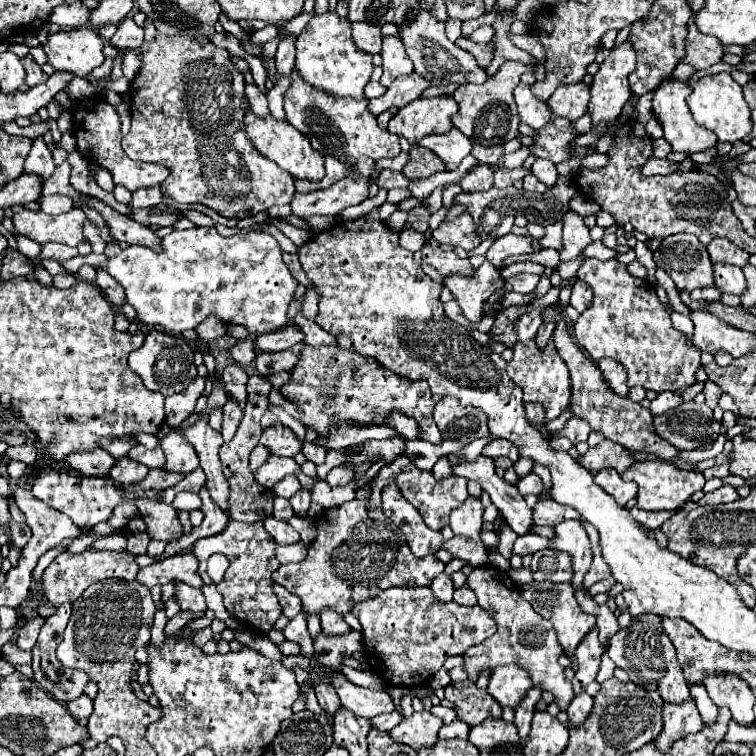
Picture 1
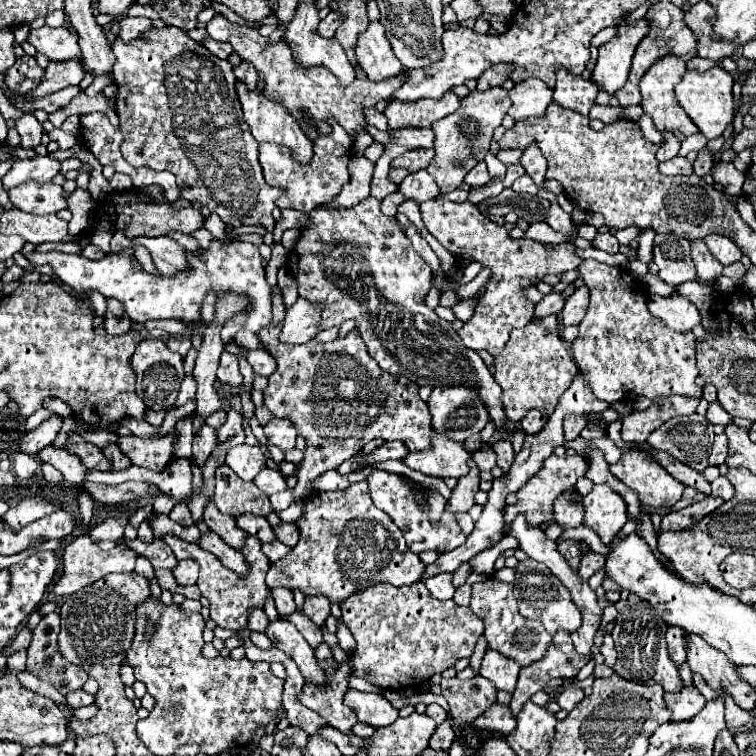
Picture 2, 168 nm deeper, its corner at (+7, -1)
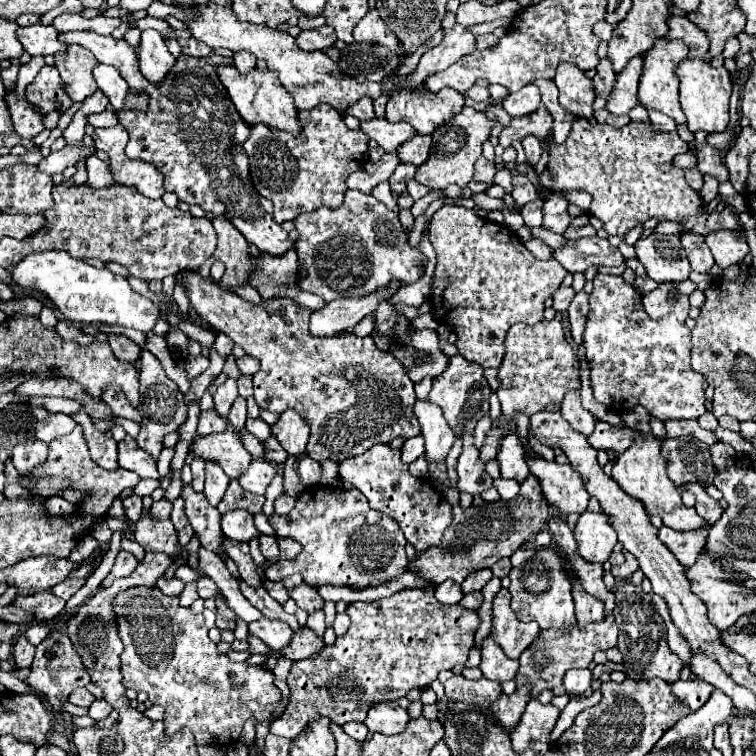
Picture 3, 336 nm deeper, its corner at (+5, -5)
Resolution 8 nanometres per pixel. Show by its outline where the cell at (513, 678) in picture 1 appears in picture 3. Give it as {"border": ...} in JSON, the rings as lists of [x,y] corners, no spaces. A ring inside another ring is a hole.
{"border":[[[487,637],[487,639],[483,641],[481,665],[479,665],[479,669],[483,671],[485,679],[505,683],[505,681],[511,681],[511,679],[517,675],[519,661],[509,659],[509,657],[499,649],[499,645],[497,645],[491,637]]]}

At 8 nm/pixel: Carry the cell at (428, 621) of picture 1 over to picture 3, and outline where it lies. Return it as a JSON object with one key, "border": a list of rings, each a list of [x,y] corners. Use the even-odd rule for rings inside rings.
{"border":[[[433,587],[425,589],[403,589],[391,597],[379,601],[355,601],[347,605],[351,617],[351,627],[343,637],[337,637],[333,647],[325,647],[319,655],[303,661],[293,661],[287,675],[287,685],[291,687],[291,697],[285,713],[269,725],[273,735],[297,737],[301,729],[319,717],[329,717],[331,721],[345,725],[349,721],[363,721],[369,705],[379,701],[395,701],[405,697],[413,687],[429,687],[439,671],[453,669],[469,659],[475,643],[475,631],[479,627],[479,617],[475,611],[463,609],[461,605],[443,605],[435,601]]]}

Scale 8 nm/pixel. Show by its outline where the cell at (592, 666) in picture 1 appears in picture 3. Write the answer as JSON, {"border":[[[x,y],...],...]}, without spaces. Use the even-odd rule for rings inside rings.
{"border":[[[575,581],[573,585],[573,599],[575,599],[575,613],[577,613],[577,625],[585,627],[589,623],[601,623],[605,619],[603,603],[589,593],[583,591],[583,587]]]}

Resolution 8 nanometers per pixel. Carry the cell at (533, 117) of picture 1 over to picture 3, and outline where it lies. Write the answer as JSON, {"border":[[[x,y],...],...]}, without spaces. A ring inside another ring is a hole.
{"border":[[[535,83],[525,85],[517,93],[509,93],[509,97],[503,101],[503,109],[511,117],[525,117],[541,107],[541,93]]]}

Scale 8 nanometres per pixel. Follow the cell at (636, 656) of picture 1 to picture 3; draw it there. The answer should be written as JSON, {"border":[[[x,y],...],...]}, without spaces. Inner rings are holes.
{"border":[[[621,583],[615,587],[615,621],[619,625],[619,641],[617,641],[617,649],[623,655],[623,669],[625,675],[633,681],[641,681],[641,679],[653,679],[659,677],[667,683],[675,683],[679,681],[679,673],[683,669],[683,663],[679,661],[679,657],[669,649],[667,645],[667,629],[665,623],[661,619],[661,615],[655,611],[655,605],[651,601],[651,595],[647,595],[639,585],[631,585],[631,583]]]}

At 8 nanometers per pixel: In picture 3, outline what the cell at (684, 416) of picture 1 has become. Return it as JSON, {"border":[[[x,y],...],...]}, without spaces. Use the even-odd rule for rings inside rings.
{"border":[[[667,437],[661,441],[661,455],[667,459],[667,475],[677,487],[683,483],[701,483],[707,487],[711,477],[715,477],[709,445],[697,437]]]}

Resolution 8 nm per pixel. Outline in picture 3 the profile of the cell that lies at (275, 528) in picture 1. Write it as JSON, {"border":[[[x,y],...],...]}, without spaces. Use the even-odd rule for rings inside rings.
{"border":[[[243,511],[225,513],[221,521],[221,529],[223,529],[223,535],[235,541],[251,541],[253,537],[261,537],[261,533],[253,523],[253,515]]]}

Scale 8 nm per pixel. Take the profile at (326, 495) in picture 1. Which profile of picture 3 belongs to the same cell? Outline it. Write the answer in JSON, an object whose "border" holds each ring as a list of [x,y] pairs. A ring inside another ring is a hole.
{"border":[[[419,401],[413,407],[425,439],[425,459],[429,465],[441,465],[445,463],[451,445],[455,441],[455,435],[451,433],[451,427],[445,423],[445,417],[441,409],[431,401]]]}

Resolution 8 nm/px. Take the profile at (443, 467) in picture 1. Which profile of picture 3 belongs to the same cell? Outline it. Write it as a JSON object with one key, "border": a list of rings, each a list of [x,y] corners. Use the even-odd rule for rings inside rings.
{"border":[[[183,269],[175,275],[175,281],[183,285],[191,307],[197,315],[207,321],[217,331],[229,335],[235,343],[239,343],[247,355],[261,361],[261,371],[253,375],[253,389],[255,401],[261,409],[279,413],[287,409],[295,409],[309,425],[311,437],[307,443],[307,455],[315,461],[343,461],[353,455],[361,455],[371,449],[375,443],[391,443],[397,437],[411,439],[421,433],[419,421],[415,419],[413,405],[415,405],[415,389],[413,381],[403,371],[403,365],[395,361],[387,351],[381,351],[373,337],[357,337],[353,333],[341,333],[339,337],[311,337],[307,333],[307,317],[311,309],[303,309],[295,305],[291,299],[273,297],[263,301],[261,305],[251,305],[249,301],[241,299],[235,293],[223,293],[217,283],[209,281],[207,277],[199,275],[197,271]]]}

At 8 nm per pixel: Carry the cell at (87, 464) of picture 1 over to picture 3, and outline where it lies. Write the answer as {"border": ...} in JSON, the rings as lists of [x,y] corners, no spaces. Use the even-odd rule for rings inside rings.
{"border":[[[29,441],[29,443],[19,443],[15,449],[13,449],[13,465],[15,469],[23,475],[31,473],[33,469],[37,469],[39,465],[43,465],[43,461],[47,461],[47,455],[49,455],[49,447],[43,445],[41,441]]]}

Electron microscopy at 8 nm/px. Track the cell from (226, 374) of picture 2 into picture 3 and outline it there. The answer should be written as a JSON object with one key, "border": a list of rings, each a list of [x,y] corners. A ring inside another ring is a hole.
{"border":[[[229,377],[225,383],[221,383],[221,385],[217,387],[217,393],[213,395],[217,413],[219,413],[221,417],[227,417],[233,401],[235,401],[235,397],[237,397],[237,379],[231,379],[231,377]]]}

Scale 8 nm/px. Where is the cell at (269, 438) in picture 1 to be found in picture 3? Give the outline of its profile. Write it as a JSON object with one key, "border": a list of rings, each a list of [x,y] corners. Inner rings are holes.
{"border":[[[289,409],[289,411],[281,413],[279,421],[273,425],[273,437],[281,443],[281,447],[289,455],[301,455],[301,453],[305,453],[309,429],[307,429],[307,423],[303,421],[303,417],[299,413],[295,413],[293,409]]]}

